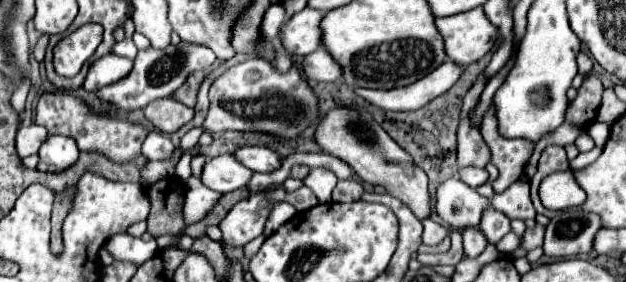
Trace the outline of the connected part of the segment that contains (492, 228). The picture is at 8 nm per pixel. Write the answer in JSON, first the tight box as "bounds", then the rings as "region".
{"bounds":[480,207,510,243],"region":[[[492,207],[484,213],[484,219],[480,221],[480,229],[486,235],[488,243],[498,243],[506,233],[510,233],[510,221],[504,213],[492,211]]]}

